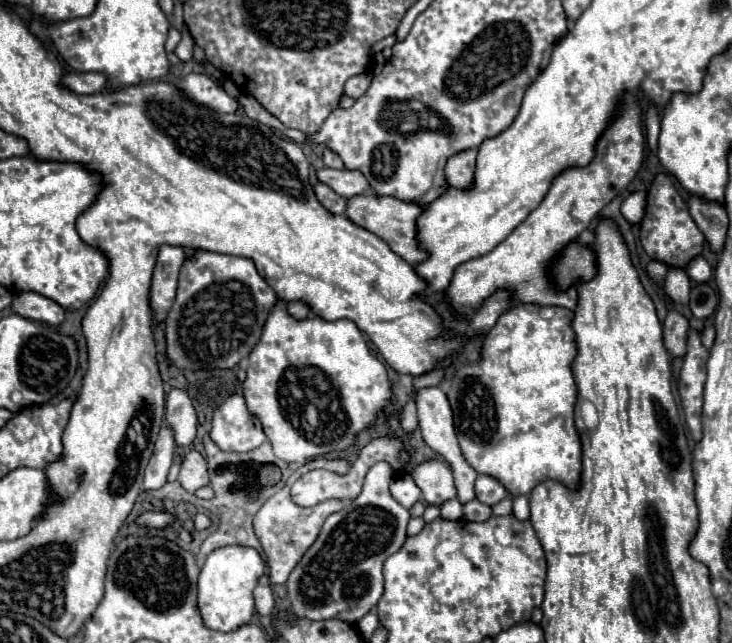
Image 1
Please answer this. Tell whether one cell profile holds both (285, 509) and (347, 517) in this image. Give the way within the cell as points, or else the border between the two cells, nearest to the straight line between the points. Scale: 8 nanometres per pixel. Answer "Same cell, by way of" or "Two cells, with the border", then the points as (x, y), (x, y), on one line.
Two cells, with the border (285, 584), (291, 571), (303, 558), (307, 549), (317, 540), (327, 517), (337, 511), (341, 511), (345, 506), (345, 501)

